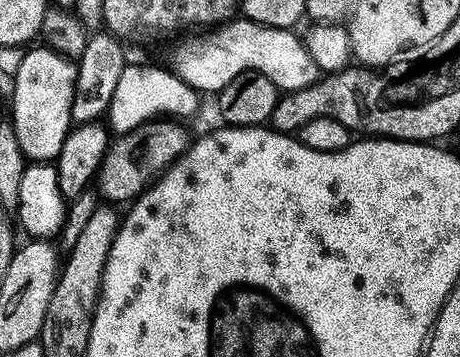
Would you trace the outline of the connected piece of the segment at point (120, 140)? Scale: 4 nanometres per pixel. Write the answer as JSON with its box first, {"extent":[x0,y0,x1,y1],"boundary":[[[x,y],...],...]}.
{"extent":[94,119,190,203],"boundary":[[[155,119],[128,133],[119,134],[109,144],[94,178],[99,196],[108,203],[128,203],[139,197],[149,185],[159,181],[190,146],[190,136],[184,125],[187,124],[176,119]]]}

